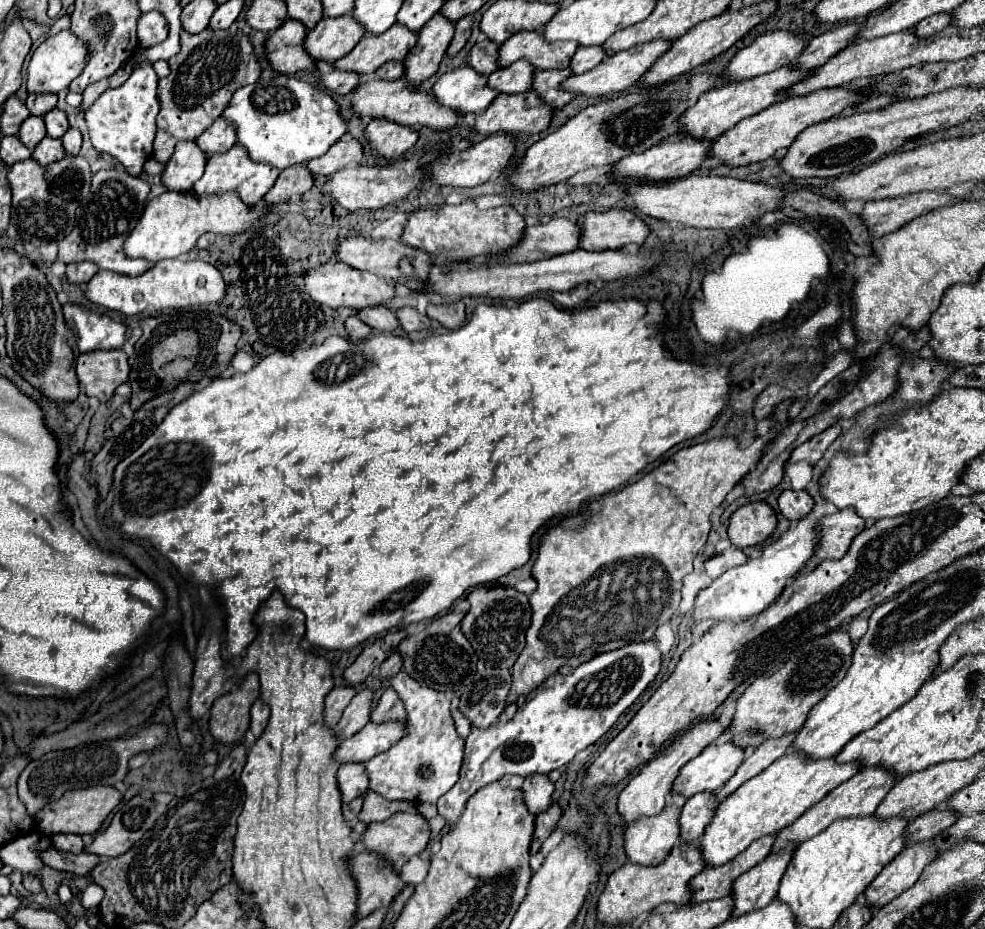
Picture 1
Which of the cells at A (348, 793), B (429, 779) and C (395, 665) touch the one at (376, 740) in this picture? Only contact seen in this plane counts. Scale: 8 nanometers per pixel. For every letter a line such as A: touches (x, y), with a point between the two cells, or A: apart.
A: touches (353, 762)
B: touches (394, 744)
C: apart

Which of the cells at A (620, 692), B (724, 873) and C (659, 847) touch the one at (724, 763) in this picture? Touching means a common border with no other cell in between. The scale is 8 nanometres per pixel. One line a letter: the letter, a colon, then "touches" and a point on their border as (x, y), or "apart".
A: apart
B: apart
C: touches (681, 794)

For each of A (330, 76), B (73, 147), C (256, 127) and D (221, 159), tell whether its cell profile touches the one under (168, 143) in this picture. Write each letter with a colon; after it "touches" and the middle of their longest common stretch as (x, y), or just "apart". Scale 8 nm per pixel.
A: apart
B: apart
C: touches (233, 95)
D: apart

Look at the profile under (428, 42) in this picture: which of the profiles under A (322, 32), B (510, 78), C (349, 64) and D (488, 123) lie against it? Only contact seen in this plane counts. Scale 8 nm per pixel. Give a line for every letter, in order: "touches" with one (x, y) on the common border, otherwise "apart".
A: apart
B: apart
C: touches (412, 46)
D: apart

